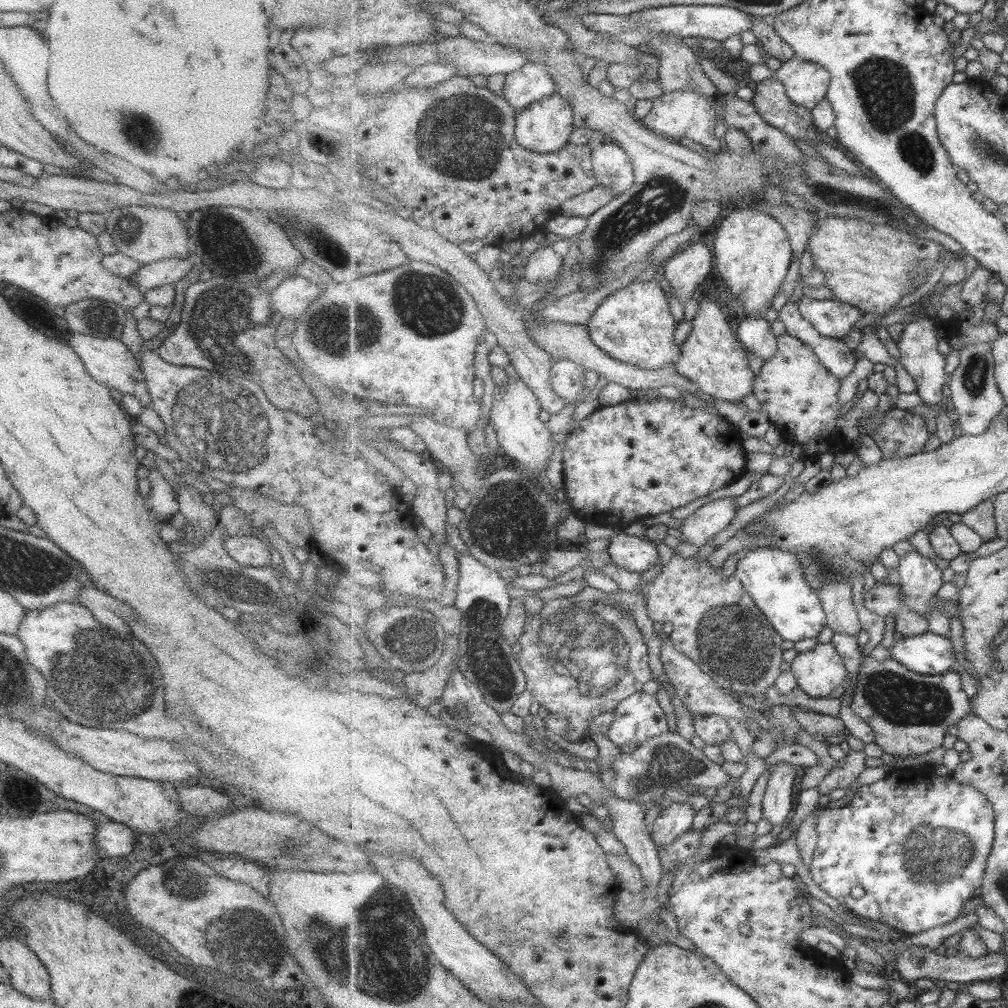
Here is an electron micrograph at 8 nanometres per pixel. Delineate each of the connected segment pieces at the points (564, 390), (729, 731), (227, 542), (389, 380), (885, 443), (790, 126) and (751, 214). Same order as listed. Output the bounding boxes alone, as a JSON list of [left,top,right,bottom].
[[552,359,590,404],[691,714,735,746],[222,535,270,567],[293,260,486,436],[869,410,929,459],[752,77,828,142],[714,209,794,315]]

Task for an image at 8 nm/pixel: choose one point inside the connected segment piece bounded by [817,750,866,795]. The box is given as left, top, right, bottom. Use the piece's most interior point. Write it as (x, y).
(849, 768)

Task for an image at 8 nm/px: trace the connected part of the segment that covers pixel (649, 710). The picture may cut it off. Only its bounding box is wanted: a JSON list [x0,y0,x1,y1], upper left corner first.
[608,691,669,747]

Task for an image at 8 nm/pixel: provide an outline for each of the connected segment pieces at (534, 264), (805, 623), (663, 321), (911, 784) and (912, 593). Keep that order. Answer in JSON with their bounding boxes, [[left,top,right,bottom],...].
[[524,247,563,286],[735,547,828,642],[587,279,682,369],[810,767,996,935],[896,550,943,616]]

